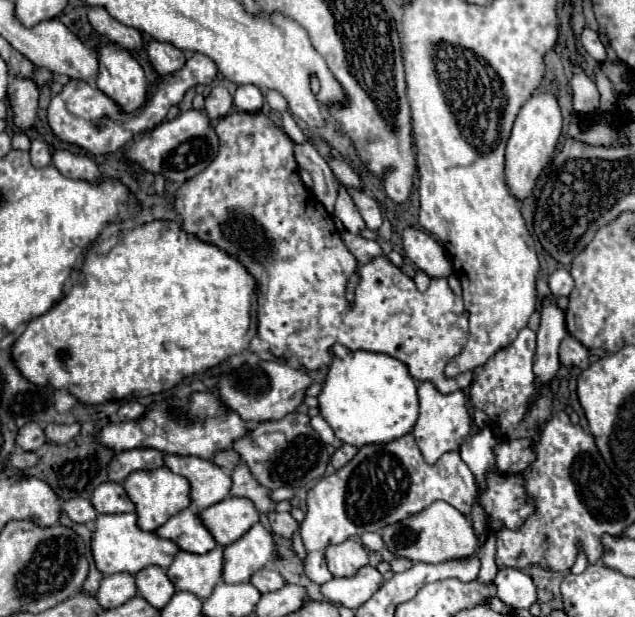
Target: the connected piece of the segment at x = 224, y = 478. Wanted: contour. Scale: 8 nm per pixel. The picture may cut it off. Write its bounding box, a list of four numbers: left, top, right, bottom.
[165,455,231,511]

